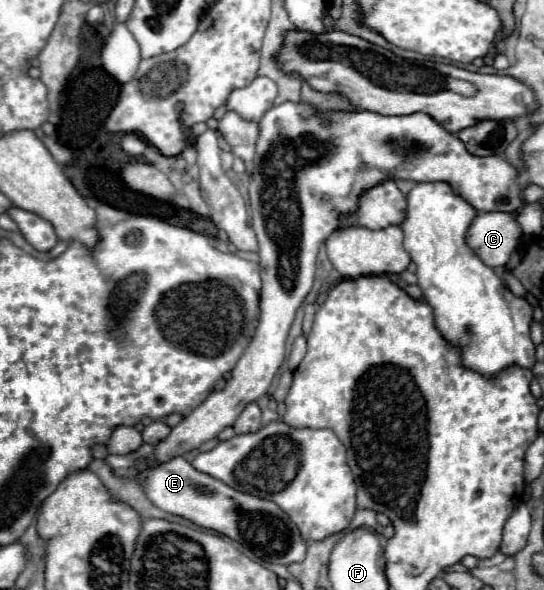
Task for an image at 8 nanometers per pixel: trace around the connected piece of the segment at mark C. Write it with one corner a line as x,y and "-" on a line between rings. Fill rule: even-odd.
479,213
473,221
473,225
467,231
467,243
469,247
479,255
479,259
489,267
507,265
511,253
521,243
521,227
519,223
507,215
507,213

